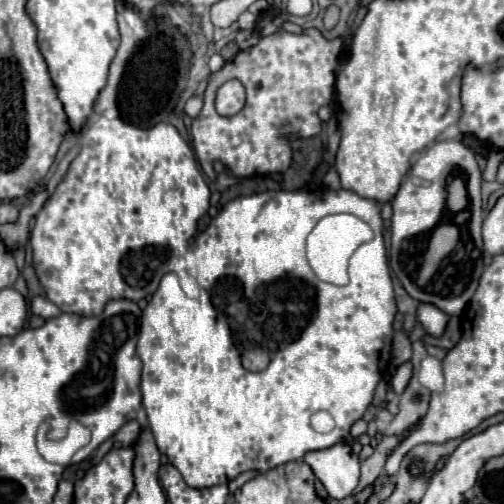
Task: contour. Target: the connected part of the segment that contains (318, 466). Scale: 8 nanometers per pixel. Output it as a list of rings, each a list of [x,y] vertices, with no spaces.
[[[336,443],[322,451],[310,451],[306,453],[304,461],[324,483],[332,499],[344,499],[352,495],[358,485],[360,459],[352,453],[348,443]]]

